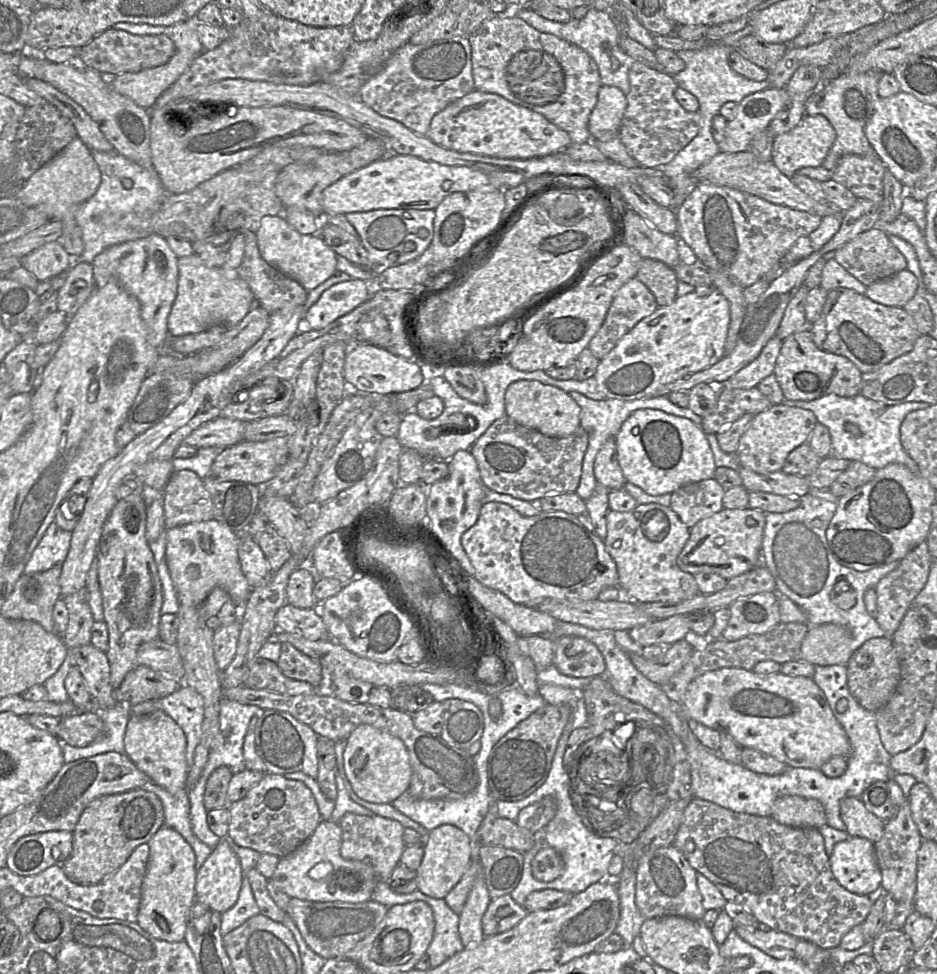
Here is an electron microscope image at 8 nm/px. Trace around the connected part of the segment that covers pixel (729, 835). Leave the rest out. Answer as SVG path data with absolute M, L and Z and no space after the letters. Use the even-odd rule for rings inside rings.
M693 797L684 811L683 821L672 846L684 855L685 859L693 869L712 882L727 901L742 905L754 915L760 923L766 924L771 930L793 935L797 938L816 944L823 949L838 947L845 934L847 934L853 927L864 922L874 904L867 895L854 894L838 883L830 868L830 856L828 856L825 851L824 838L816 828L788 827L780 824L771 816L760 817L746 813L737 813L712 802Z

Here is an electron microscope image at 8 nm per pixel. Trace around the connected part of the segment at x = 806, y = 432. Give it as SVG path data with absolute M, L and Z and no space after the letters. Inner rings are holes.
M772 404L768 409L753 416L745 432L741 435L735 456L740 466L759 474L780 471L789 453L807 443L817 424L815 414L800 407Z

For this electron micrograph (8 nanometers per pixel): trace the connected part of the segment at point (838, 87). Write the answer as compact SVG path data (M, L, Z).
M877 71L856 75L843 73L834 79L823 82L817 90L810 94L805 102L805 114L826 117L835 130L836 138L820 166L802 168L795 174L807 176L818 182L825 182L832 179L837 163L844 155L855 154L865 158L877 157L864 129L879 99L878 81L881 74Z

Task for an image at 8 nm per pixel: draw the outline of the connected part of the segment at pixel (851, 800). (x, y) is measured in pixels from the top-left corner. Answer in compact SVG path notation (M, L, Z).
M846 797L840 803L840 816L852 837L876 843L883 835L885 822L867 810L860 797Z

